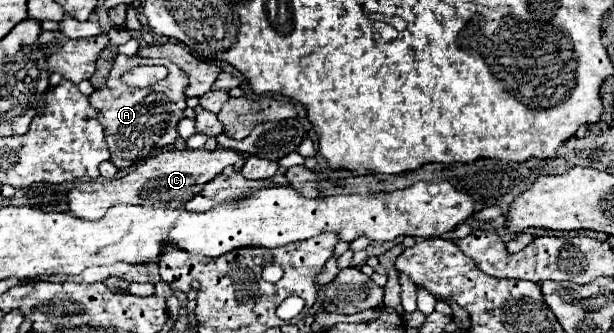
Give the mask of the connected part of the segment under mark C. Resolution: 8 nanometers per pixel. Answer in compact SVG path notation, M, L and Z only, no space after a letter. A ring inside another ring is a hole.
M226 148L208 150L162 150L160 153L148 157L140 166L126 174L124 178L110 180L106 184L100 182L82 182L68 192L68 214L84 220L98 220L106 214L110 206L116 204L142 204L154 208L180 208L184 202L200 194L202 186L220 174L226 166L236 164L242 160L242 154Z

